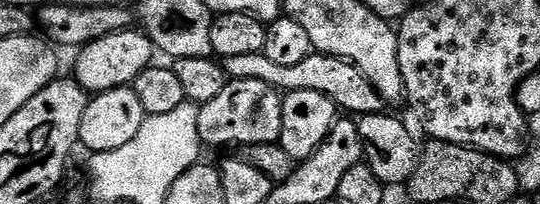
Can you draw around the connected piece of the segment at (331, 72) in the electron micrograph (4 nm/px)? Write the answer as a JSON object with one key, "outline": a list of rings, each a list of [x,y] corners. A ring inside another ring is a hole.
{"outline":[[[312,52],[303,63],[295,63],[295,67],[279,67],[271,63],[264,53],[255,55],[235,55],[231,58],[231,73],[238,81],[243,79],[259,79],[268,85],[274,85],[277,90],[285,93],[295,91],[319,91],[319,95],[327,95],[338,107],[338,110],[349,115],[364,115],[367,113],[380,113],[386,108],[384,99],[367,83],[367,79],[351,63],[338,57],[328,57],[326,53]]]}

